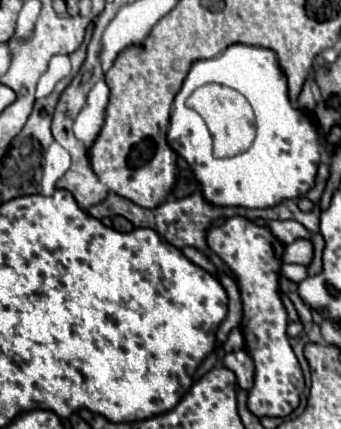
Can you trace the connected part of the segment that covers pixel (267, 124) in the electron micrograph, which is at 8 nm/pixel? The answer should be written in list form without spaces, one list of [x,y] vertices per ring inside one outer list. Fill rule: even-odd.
[[[235,43],[229,45],[223,53],[211,59],[199,59],[191,65],[181,91],[175,95],[173,101],[167,143],[177,155],[181,155],[189,163],[207,203],[215,207],[269,209],[285,199],[301,197],[315,187],[315,175],[321,159],[319,147],[323,143],[323,135],[319,127],[313,125],[313,119],[307,115],[305,109],[297,109],[291,105],[287,93],[287,77],[279,65],[275,51]],[[213,81],[243,93],[257,117],[257,137],[251,149],[231,159],[213,157],[209,129],[205,121],[185,105],[187,97],[197,87]]]

